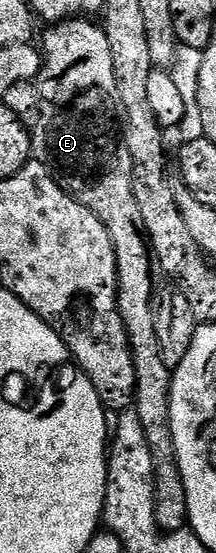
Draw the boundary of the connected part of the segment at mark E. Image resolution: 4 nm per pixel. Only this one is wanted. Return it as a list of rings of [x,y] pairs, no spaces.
[[[78,17],[48,28],[39,76],[43,101],[47,101],[47,125],[32,132],[33,150],[57,182],[99,217],[113,241],[119,278],[117,305],[129,334],[137,369],[135,410],[147,433],[157,468],[157,526],[162,532],[172,533],[189,527],[189,509],[187,489],[173,444],[170,403],[173,371],[171,363],[169,367],[165,360],[162,328],[161,331],[157,328],[159,271],[149,245],[143,213],[139,213],[139,201],[135,201],[131,149],[127,149],[125,110],[115,81],[111,41],[104,26],[97,24],[96,27],[93,23],[96,22]]]

